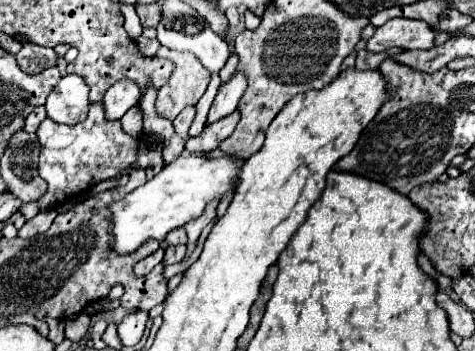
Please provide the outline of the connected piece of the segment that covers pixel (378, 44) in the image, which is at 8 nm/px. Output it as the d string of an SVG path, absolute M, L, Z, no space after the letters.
M391 19L367 39L367 51L381 53L389 47L401 49L431 49L435 31L425 21L415 19Z

